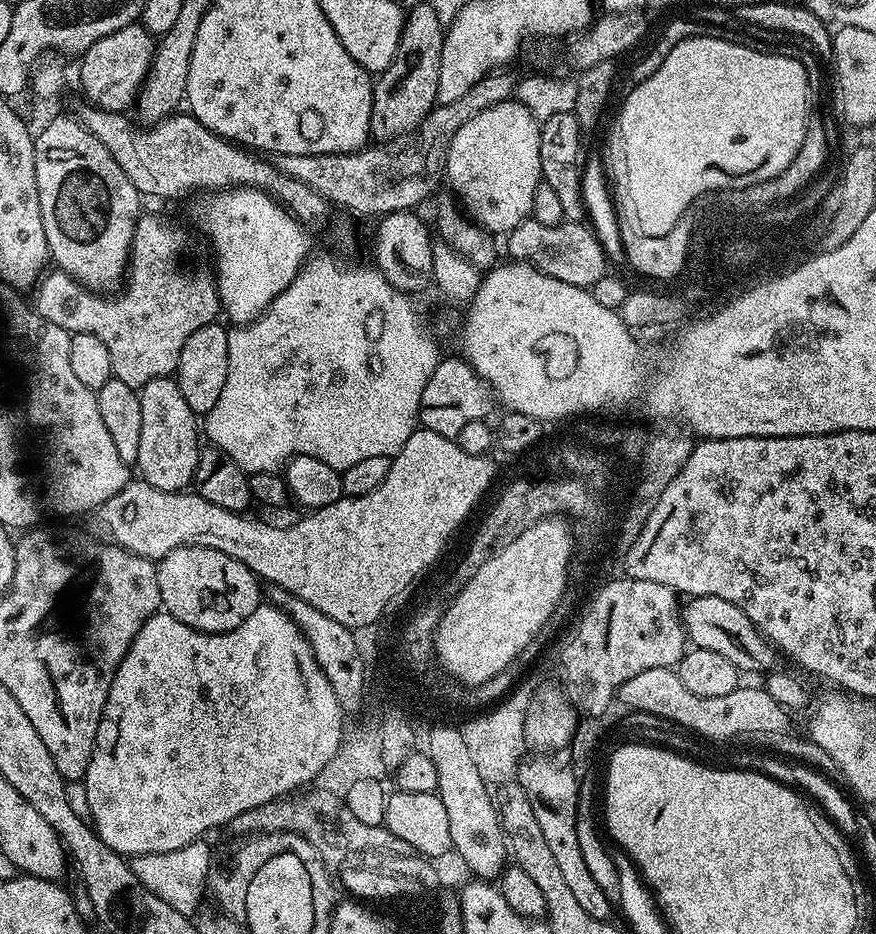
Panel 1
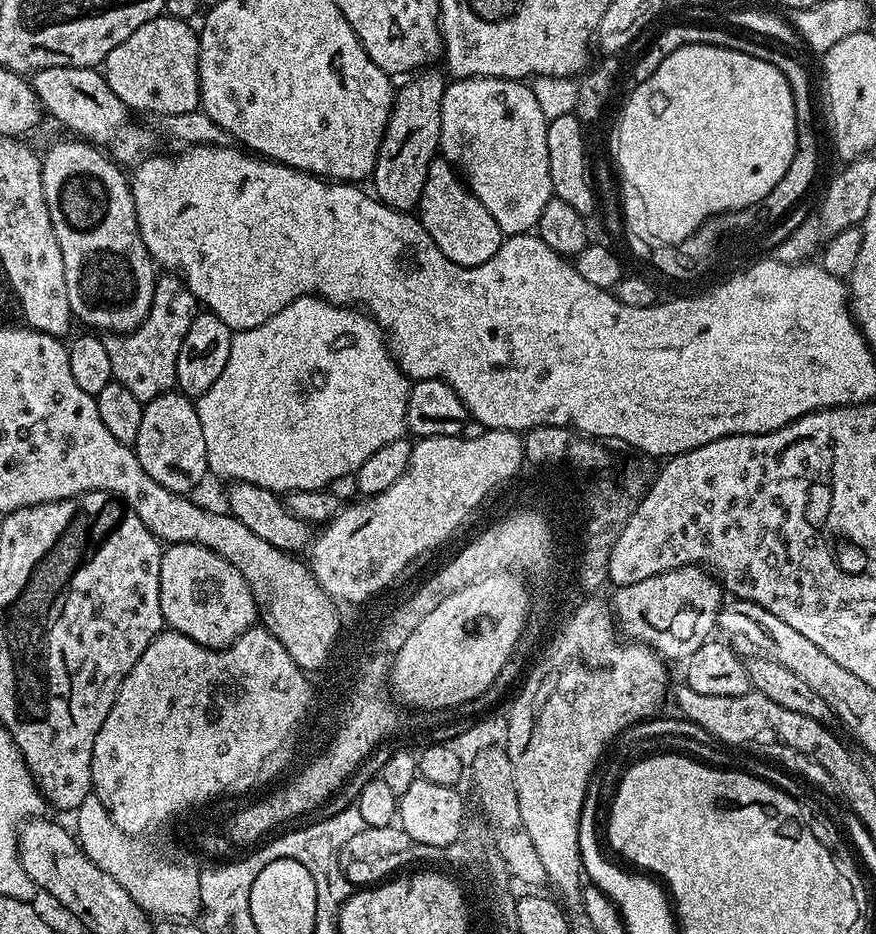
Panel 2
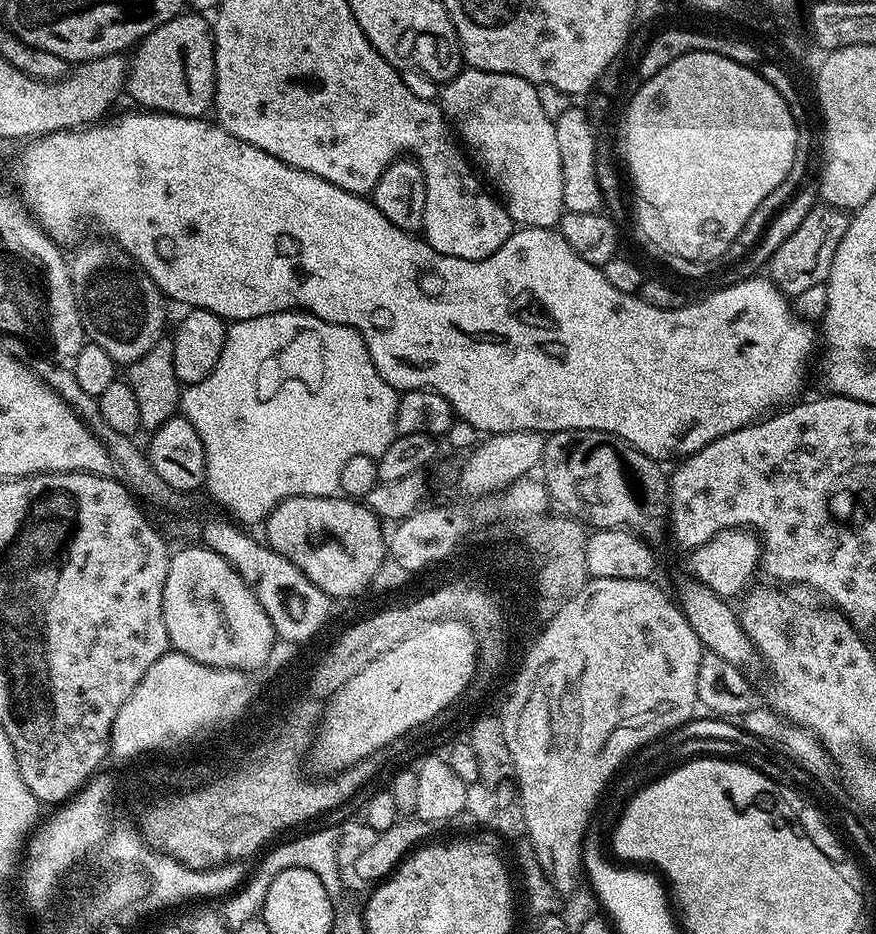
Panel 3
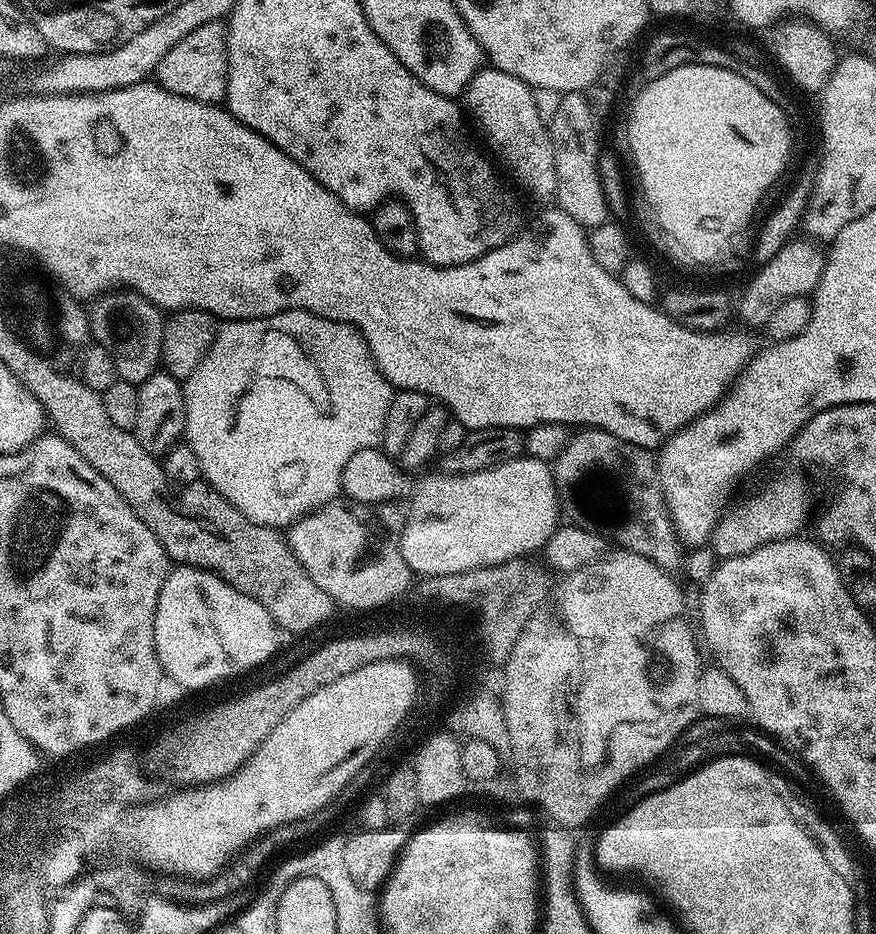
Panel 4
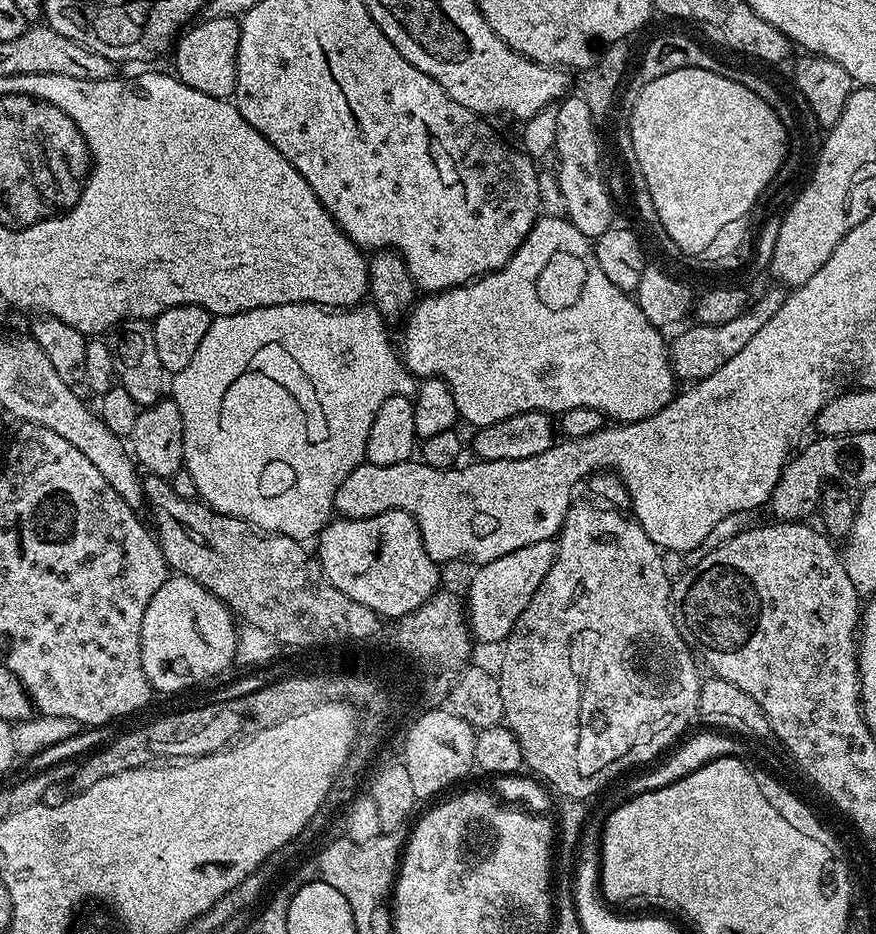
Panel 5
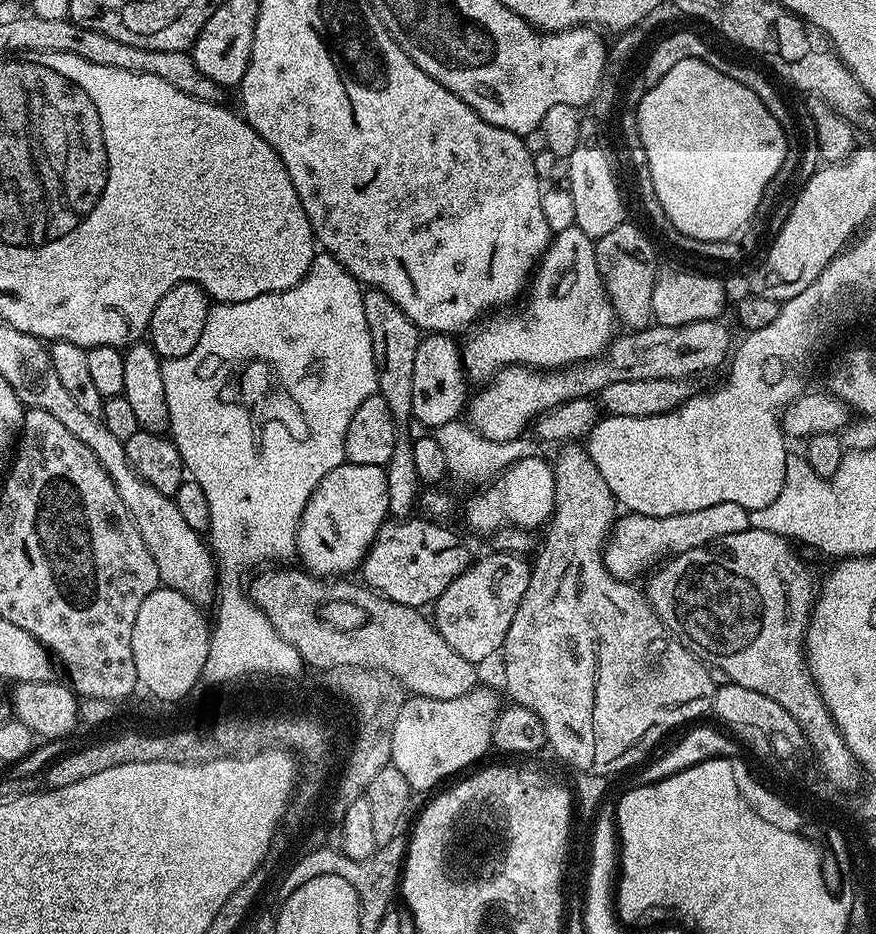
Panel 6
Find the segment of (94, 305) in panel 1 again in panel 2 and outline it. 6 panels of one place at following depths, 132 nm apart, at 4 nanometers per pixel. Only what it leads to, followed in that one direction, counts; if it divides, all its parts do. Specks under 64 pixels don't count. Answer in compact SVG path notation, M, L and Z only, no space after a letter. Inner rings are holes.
M161 275L156 281L150 310L141 324L132 332L103 337L106 354L110 354L113 381L126 386L126 390L142 402L173 391L176 388L178 350L182 350L182 338L186 338L186 330L190 330L190 322L194 322L197 311L198 301L188 287L177 276Z

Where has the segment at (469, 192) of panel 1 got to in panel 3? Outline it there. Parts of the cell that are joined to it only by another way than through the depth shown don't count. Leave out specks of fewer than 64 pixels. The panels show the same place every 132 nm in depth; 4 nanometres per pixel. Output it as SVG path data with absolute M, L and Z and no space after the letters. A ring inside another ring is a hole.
M465 67L453 80L447 81L443 88L444 93L438 96L440 107L444 109L455 135L470 153L475 167L485 177L488 175L492 179L491 187L502 197L513 225L522 228L556 228L566 211L562 198L562 158L558 155L555 123L546 118L538 102L537 85L514 74Z

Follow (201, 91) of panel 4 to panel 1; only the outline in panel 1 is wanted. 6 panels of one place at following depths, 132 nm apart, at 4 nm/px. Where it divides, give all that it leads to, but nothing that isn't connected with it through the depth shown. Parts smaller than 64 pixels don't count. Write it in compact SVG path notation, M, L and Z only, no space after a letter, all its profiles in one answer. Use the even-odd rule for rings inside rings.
M139 22L122 26L122 30L106 34L106 38L98 38L98 42L86 49L78 60L80 84L88 95L87 103L107 112L127 113L135 105L146 74L152 69L154 53L156 40Z

